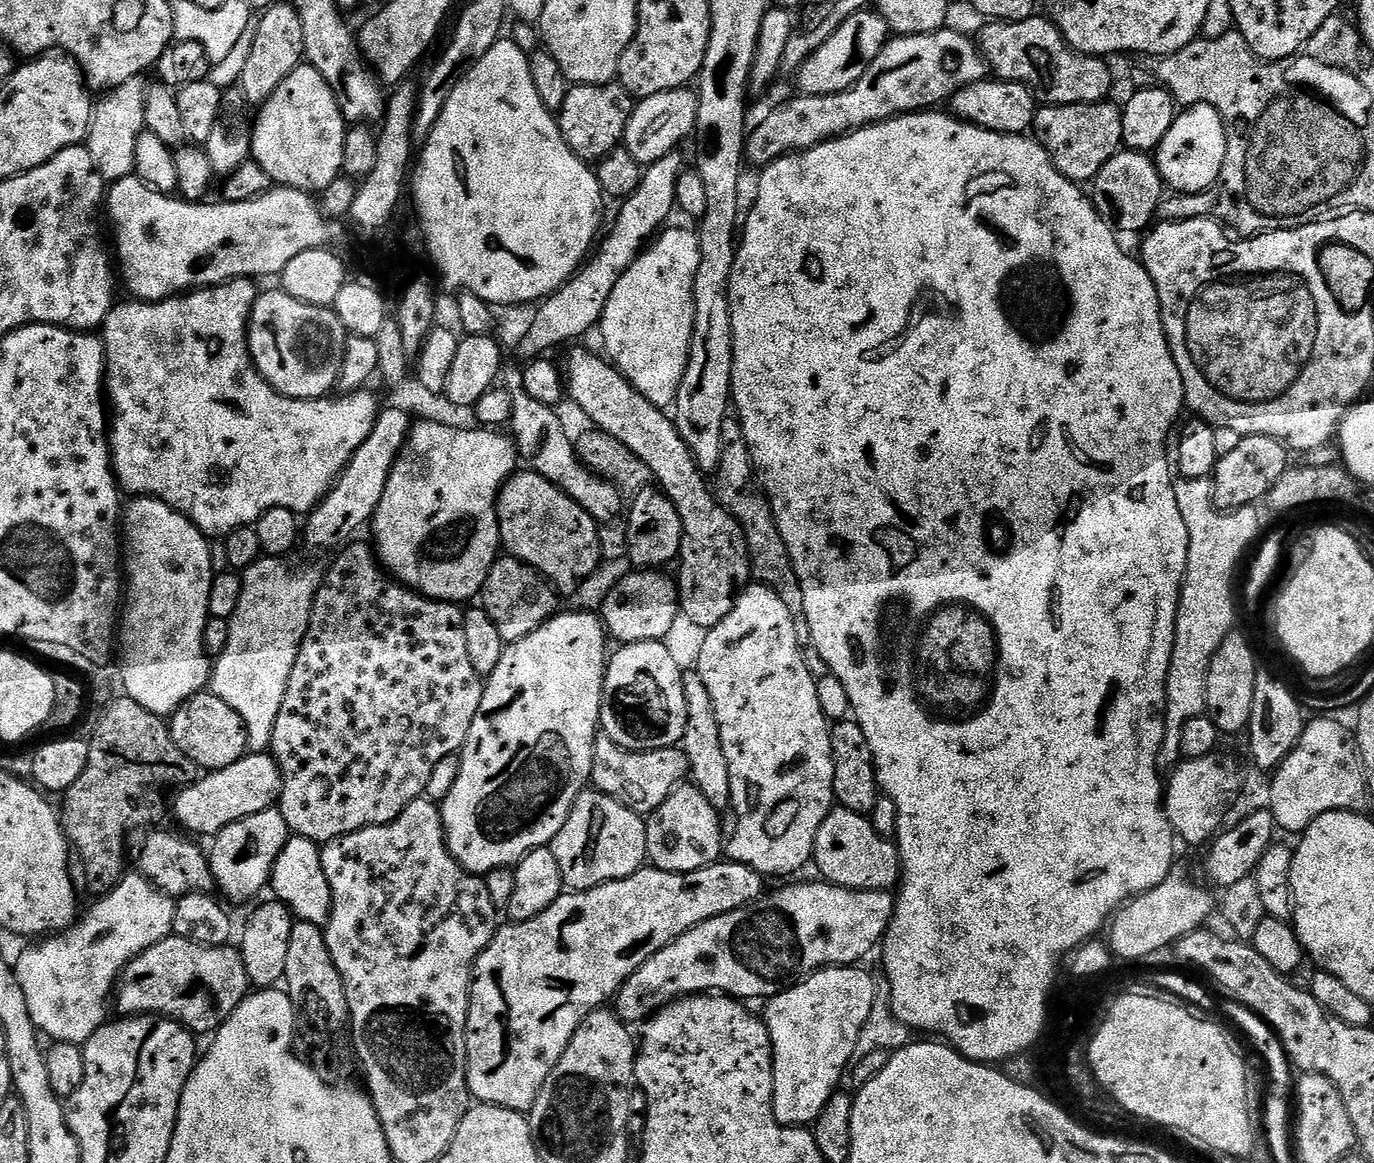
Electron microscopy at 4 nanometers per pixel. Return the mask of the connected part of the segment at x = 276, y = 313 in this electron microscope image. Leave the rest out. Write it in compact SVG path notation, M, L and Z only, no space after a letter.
M283 290L275 291L261 291L252 307L248 323L248 349L252 360L266 382L283 396L299 400L327 397L340 379L349 335L331 308L310 306L298 302L298 298L290 298Z

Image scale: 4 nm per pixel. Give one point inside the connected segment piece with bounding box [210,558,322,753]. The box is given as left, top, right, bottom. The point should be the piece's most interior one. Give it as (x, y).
(266, 632)

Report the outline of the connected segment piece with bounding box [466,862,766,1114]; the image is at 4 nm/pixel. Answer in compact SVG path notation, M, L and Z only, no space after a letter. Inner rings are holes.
M717 862L693 872L667 872L661 868L645 866L626 878L599 884L597 888L587 888L585 892L565 891L546 910L542 910L542 914L529 920L505 923L505 928L504 925L497 927L496 937L490 942L490 946L486 946L486 950L482 950L472 971L472 988L466 1018L466 1078L471 1099L482 1104L509 1108L515 1112L531 1113L546 1078L550 1078L550 1070L558 1066L558 1058L562 1058L566 1046L570 1046L570 1038L574 1038L574 1030L582 1026L582 1022L590 1013L605 1007L615 997L620 985L626 982L626 978L630 978L630 974L634 974L634 970L638 970L642 962L658 954L658 950L662 950L670 942L674 942L679 936L710 918L730 914L734 910L745 908L747 904L754 903L765 895L764 884L766 884L765 877L759 876L750 866L735 862Z

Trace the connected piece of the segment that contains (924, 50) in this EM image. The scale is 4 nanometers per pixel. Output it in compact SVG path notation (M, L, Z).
M941 30L917 36L896 36L889 39L884 48L874 58L870 70L854 82L845 92L838 94L822 94L821 96L805 96L796 94L793 100L780 104L756 129L751 129L746 140L746 156L759 166L773 164L778 158L789 156L792 152L805 152L827 140L838 136L847 136L860 128L869 128L872 124L881 124L884 120L892 120L895 116L906 116L910 112L923 112L935 109L943 102L951 101L956 92L989 79L990 69L984 55L980 53L977 41L960 32Z

